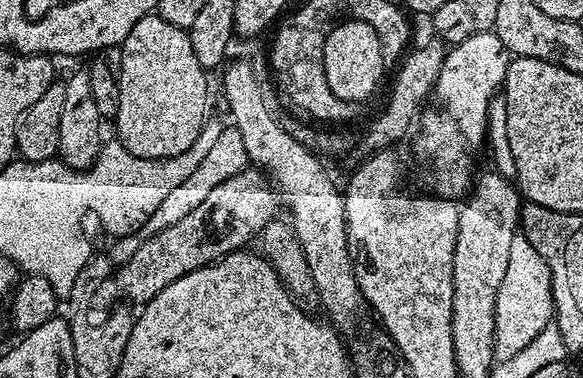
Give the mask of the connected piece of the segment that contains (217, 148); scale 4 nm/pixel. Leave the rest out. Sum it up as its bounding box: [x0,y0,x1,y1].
[105,125,248,267]

